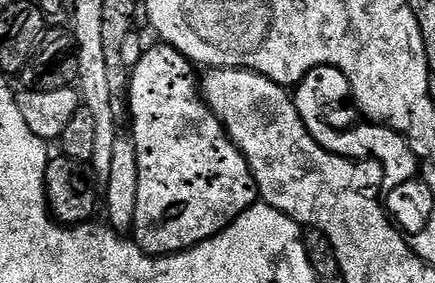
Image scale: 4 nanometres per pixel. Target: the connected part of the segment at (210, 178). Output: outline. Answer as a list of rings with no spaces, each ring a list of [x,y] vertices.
[[[156,43],[153,49],[152,46],[145,48],[142,59],[138,59],[138,63],[131,66],[130,69],[127,100],[130,110],[130,122],[132,121],[130,136],[134,147],[138,151],[138,211],[134,211],[132,229],[134,230],[134,240],[139,245],[140,250],[143,253],[151,253],[153,257],[163,257],[170,253],[181,253],[184,249],[191,249],[193,245],[218,235],[235,217],[245,213],[252,205],[257,204],[258,201],[256,180],[250,171],[248,161],[245,159],[243,151],[228,138],[228,133],[224,129],[224,122],[216,116],[215,111],[204,100],[202,85],[198,80],[198,73],[196,77],[195,71],[197,72],[193,62],[182,56],[174,46],[163,43]]]

